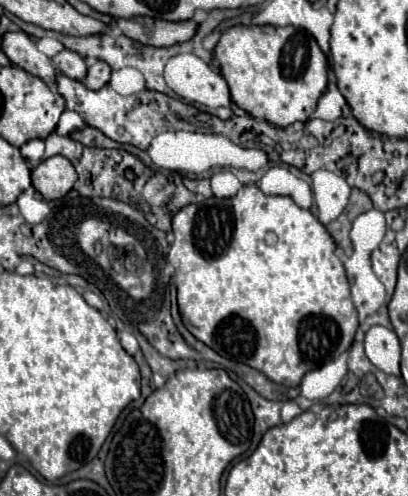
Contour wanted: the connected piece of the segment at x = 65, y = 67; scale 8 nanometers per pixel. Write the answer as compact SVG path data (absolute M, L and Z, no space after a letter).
M64 49L58 55L54 55L52 63L62 75L66 75L70 79L76 79L76 81L82 81L86 77L86 71L88 71L84 57L80 57L78 53L74 53L70 49Z

